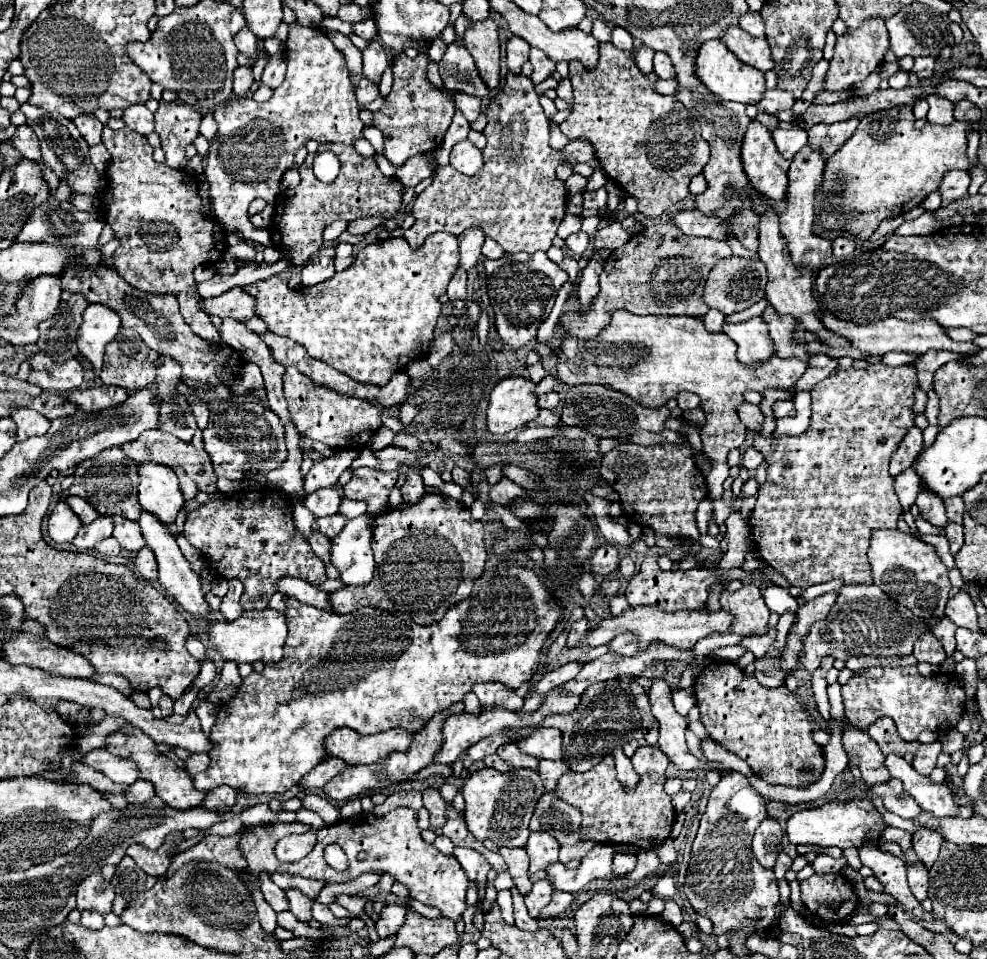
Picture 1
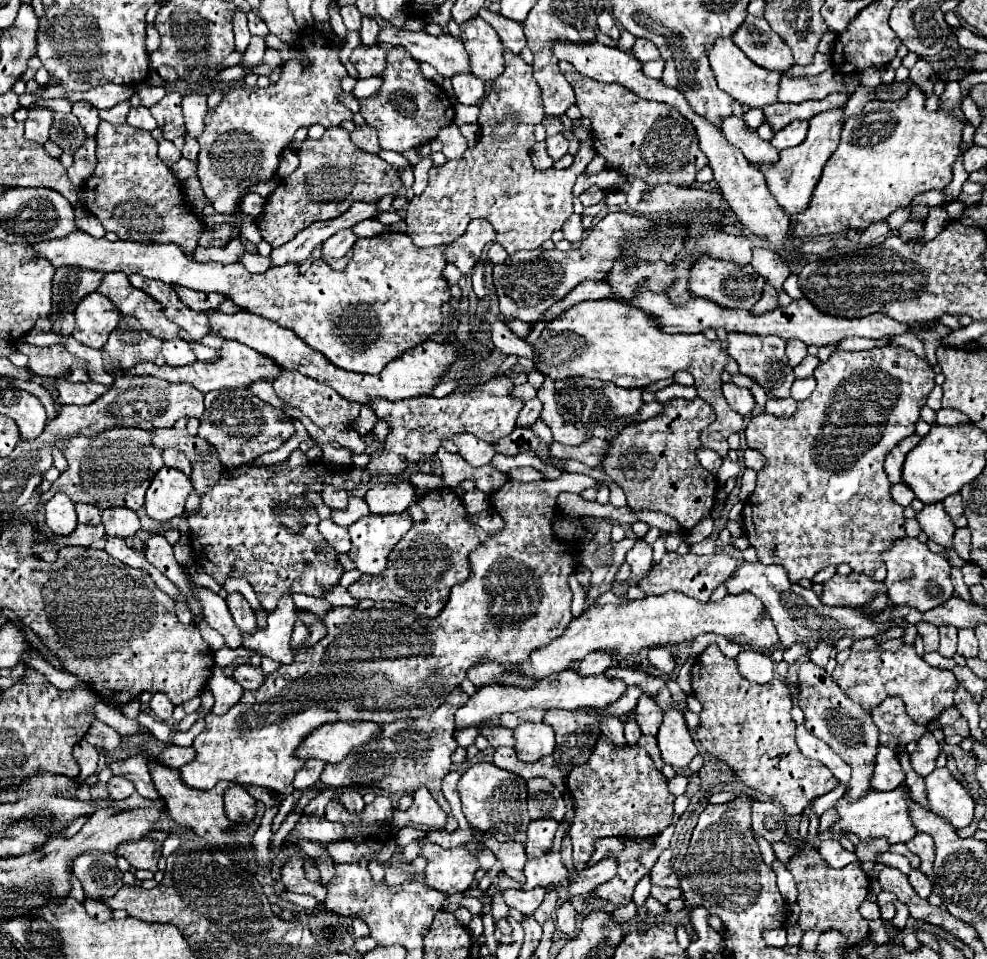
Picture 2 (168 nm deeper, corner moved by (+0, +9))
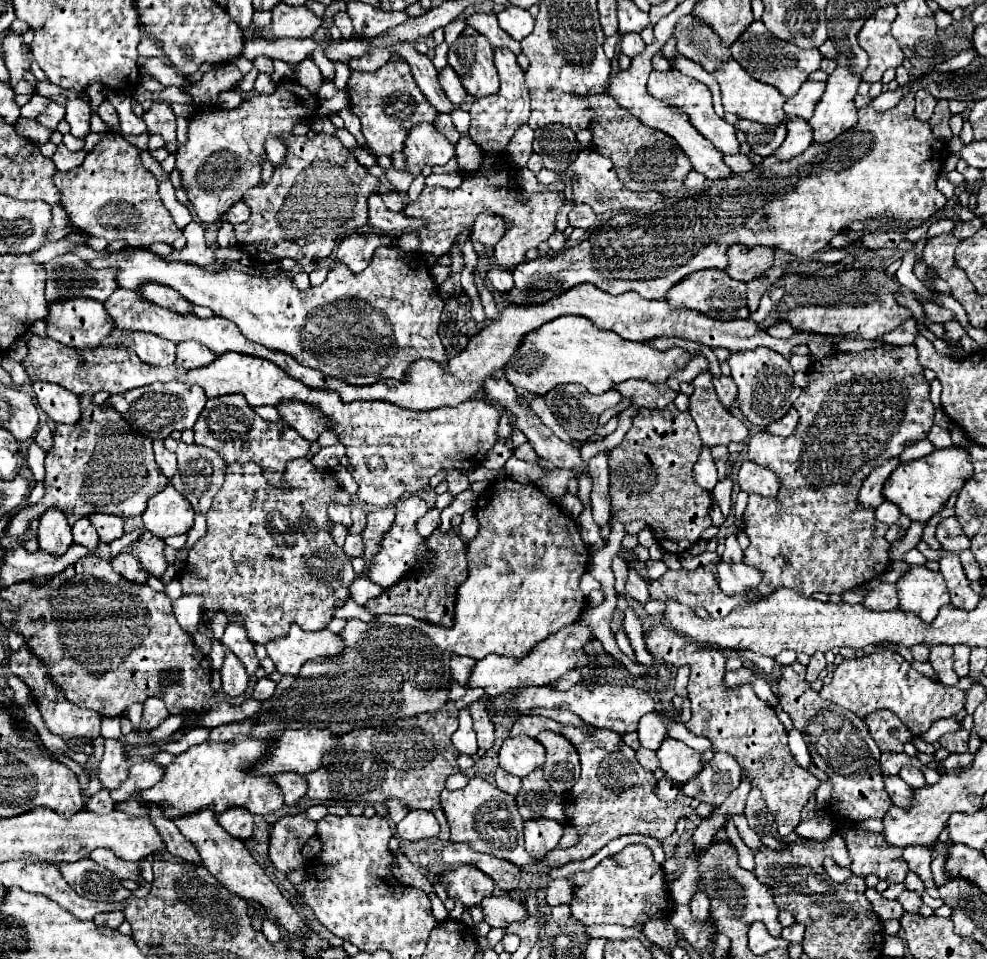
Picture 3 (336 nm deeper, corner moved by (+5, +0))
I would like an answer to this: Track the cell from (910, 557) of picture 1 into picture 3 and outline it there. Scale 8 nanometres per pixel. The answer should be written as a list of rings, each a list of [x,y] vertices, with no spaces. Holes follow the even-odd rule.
[[[908,566],[908,570],[896,580],[898,608],[902,612],[918,614],[924,622],[932,622],[938,610],[950,604],[950,594],[940,572],[926,566]]]

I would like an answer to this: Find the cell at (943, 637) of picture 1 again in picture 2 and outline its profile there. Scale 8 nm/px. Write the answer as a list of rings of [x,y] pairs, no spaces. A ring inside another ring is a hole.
[[[939,627],[939,635],[941,635],[941,643],[939,643],[939,653],[943,657],[953,657],[955,649],[957,649],[957,629],[951,627]]]

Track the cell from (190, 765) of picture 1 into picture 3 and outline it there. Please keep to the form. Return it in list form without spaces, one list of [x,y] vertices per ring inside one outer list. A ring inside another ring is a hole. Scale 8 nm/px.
[[[142,760],[142,762],[134,762],[130,768],[128,778],[122,782],[122,786],[118,786],[116,790],[112,790],[112,798],[116,802],[124,802],[126,798],[130,798],[134,792],[138,790],[146,790],[154,784],[158,784],[162,780],[162,770],[166,770],[166,766],[156,764],[154,760]]]

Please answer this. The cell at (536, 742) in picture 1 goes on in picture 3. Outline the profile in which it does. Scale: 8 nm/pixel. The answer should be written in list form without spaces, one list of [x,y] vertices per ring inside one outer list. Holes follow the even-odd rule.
[[[522,734],[522,736],[506,738],[504,744],[500,746],[498,758],[500,758],[500,766],[506,772],[524,778],[532,770],[544,766],[546,752],[542,750],[542,744],[536,738]]]

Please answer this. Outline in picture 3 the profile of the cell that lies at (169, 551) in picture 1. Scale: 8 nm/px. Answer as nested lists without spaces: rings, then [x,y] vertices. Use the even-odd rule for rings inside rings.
[[[224,650],[224,666],[220,670],[222,674],[222,688],[228,696],[240,696],[246,690],[248,684],[248,674],[246,668],[242,666],[242,662],[238,662],[238,658],[234,658],[234,654],[230,654],[230,650]]]

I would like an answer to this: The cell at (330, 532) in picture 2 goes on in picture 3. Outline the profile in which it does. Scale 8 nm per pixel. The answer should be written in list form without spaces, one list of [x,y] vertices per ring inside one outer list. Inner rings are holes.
[[[348,534],[342,550],[344,550],[344,554],[346,554],[348,558],[358,558],[358,556],[362,556],[362,554],[364,554],[362,536],[352,536],[352,534]]]

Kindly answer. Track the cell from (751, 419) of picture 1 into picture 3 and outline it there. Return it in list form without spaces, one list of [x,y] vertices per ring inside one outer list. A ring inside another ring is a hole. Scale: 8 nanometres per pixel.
[[[720,376],[720,378],[714,378],[714,388],[716,388],[716,394],[718,394],[718,400],[724,404],[726,410],[732,410],[734,404],[736,404],[736,384],[730,376]]]

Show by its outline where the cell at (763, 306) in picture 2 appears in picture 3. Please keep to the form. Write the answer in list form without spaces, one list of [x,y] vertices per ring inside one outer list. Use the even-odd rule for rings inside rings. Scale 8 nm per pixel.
[[[762,276],[762,278],[754,278],[754,282],[748,282],[748,308],[750,312],[754,314],[758,310],[758,304],[760,304],[760,298],[762,294],[768,290],[768,286],[772,286],[774,282],[768,278],[768,276]]]

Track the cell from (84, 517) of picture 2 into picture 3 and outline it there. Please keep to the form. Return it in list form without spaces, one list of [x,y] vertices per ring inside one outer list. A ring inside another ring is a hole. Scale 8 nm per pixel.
[[[82,518],[78,520],[74,526],[72,526],[72,534],[74,534],[74,542],[76,544],[82,544],[90,550],[94,550],[98,546],[98,534],[94,530],[94,526],[90,526],[90,520],[88,518]]]

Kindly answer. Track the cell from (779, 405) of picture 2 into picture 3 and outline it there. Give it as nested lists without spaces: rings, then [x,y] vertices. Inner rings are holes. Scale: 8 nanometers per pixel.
[[[790,408],[786,412],[786,416],[782,416],[778,422],[772,422],[764,430],[770,432],[770,434],[776,434],[776,436],[790,436],[794,432],[796,424],[798,424],[798,412],[794,408]]]

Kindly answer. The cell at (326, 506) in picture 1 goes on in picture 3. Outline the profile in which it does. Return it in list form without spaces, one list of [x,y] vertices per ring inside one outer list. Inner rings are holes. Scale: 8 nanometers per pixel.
[[[330,504],[330,506],[328,506],[328,516],[330,516],[332,522],[344,524],[344,526],[350,526],[350,524],[352,524],[352,520],[350,520],[350,506]]]

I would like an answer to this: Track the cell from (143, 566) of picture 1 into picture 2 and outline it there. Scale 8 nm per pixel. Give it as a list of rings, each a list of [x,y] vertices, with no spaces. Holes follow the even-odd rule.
[[[153,535],[149,541],[147,541],[147,547],[145,547],[145,557],[151,565],[155,565],[159,571],[163,571],[173,585],[177,585],[177,589],[183,593],[183,597],[187,599],[189,603],[189,611],[193,613],[195,621],[203,621],[203,609],[201,605],[197,603],[195,599],[195,593],[191,591],[191,585],[187,583],[187,577],[185,571],[181,569],[181,565],[175,561],[173,557],[173,547],[167,543],[167,539],[163,535]]]

